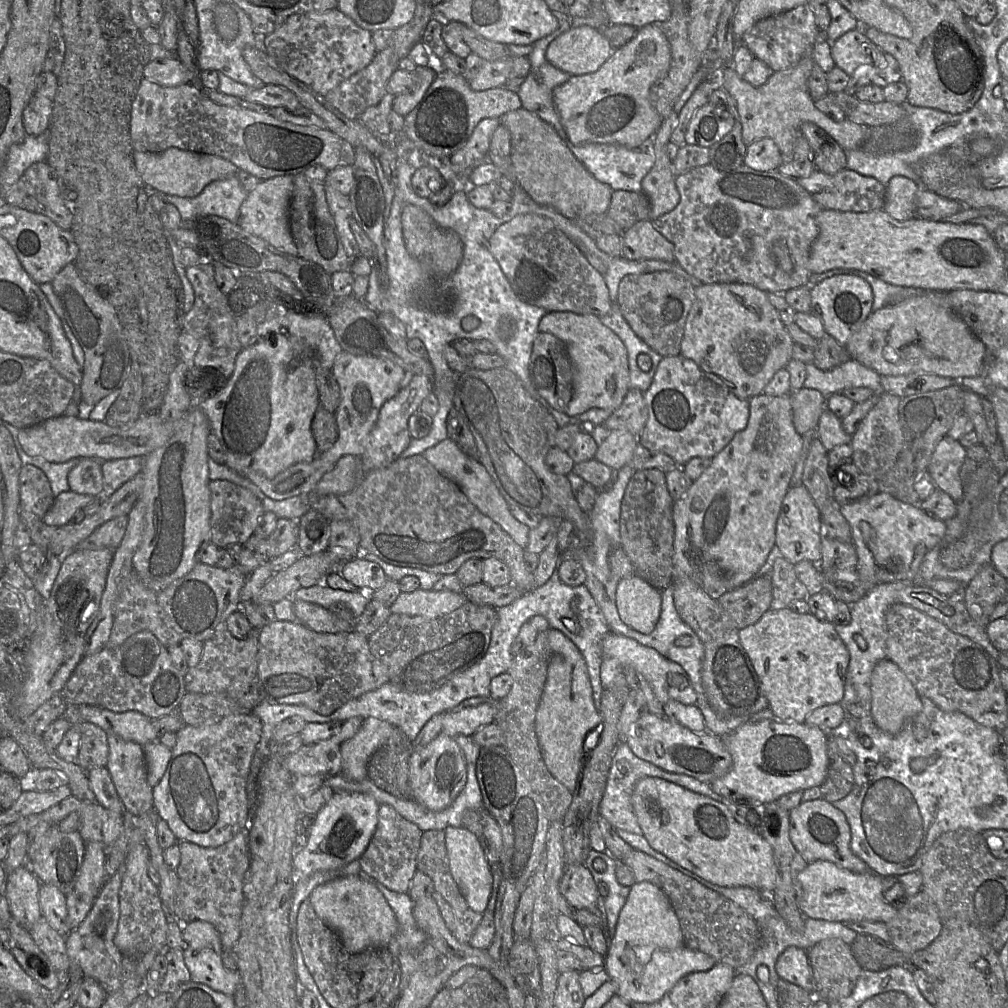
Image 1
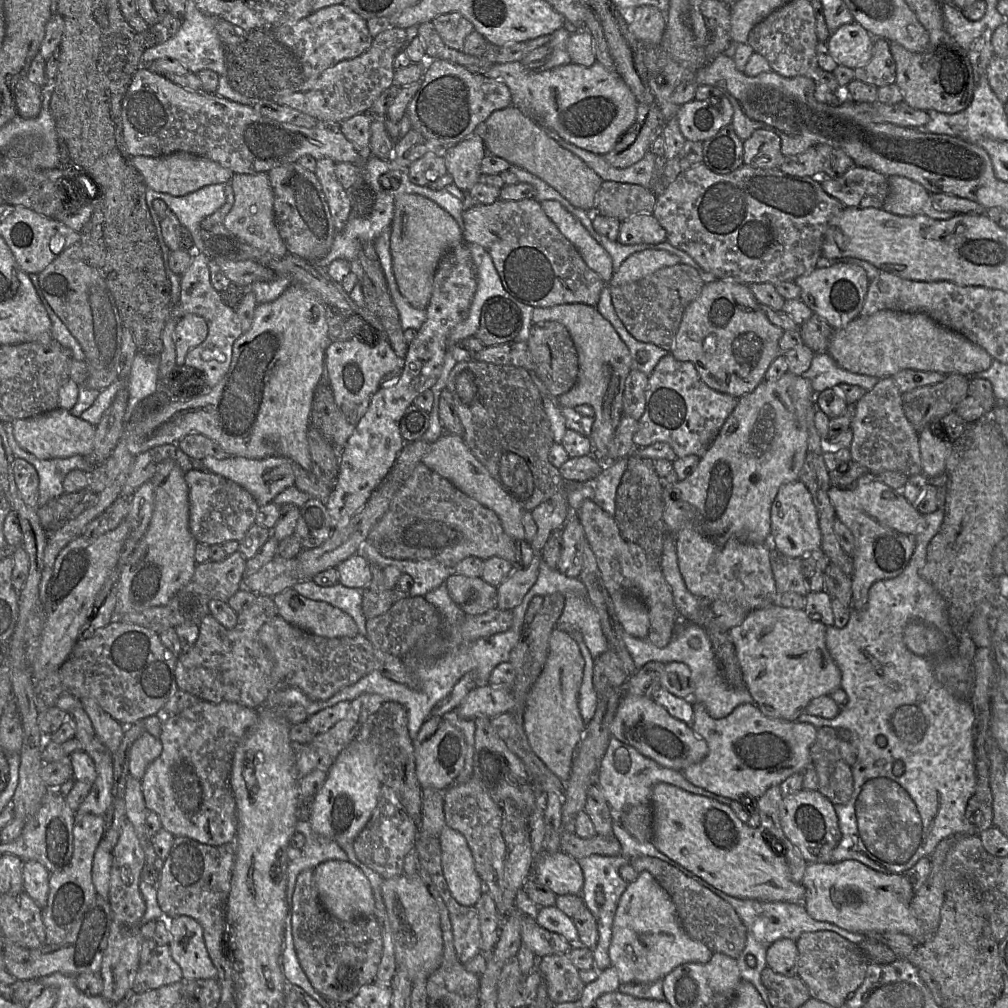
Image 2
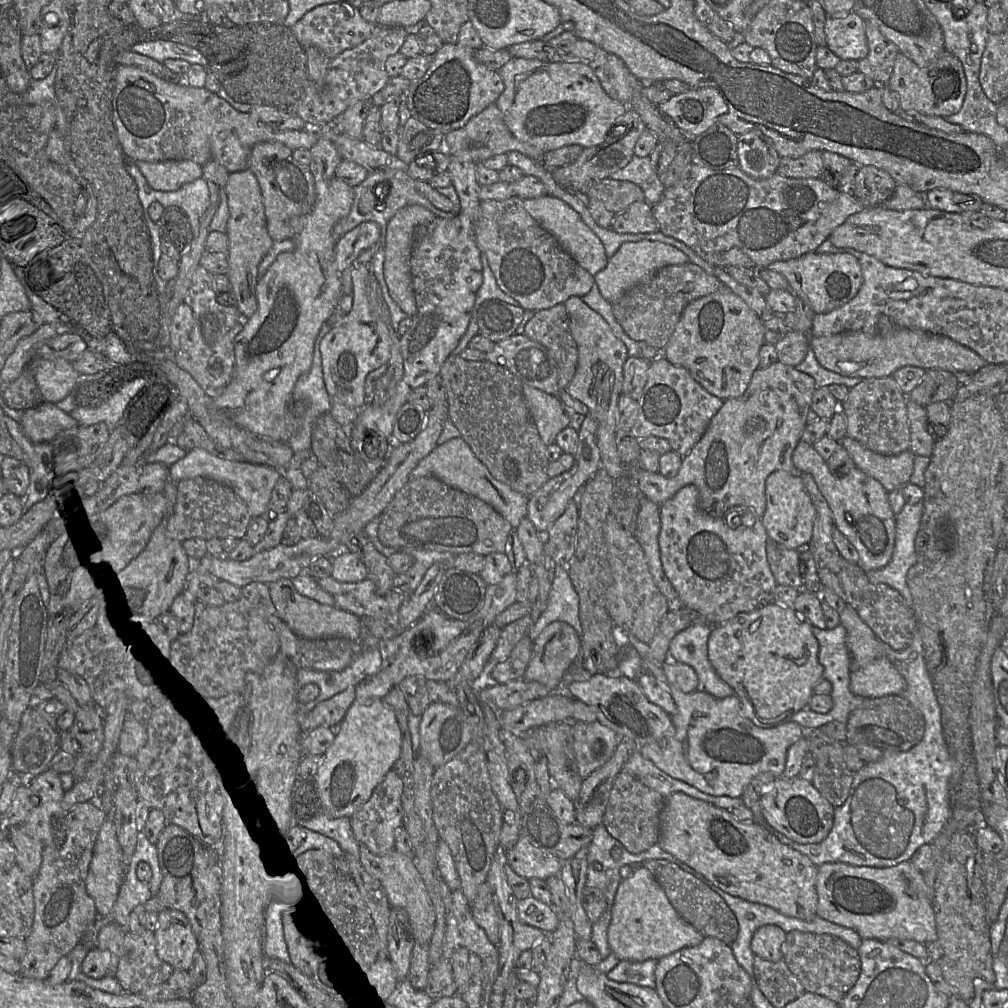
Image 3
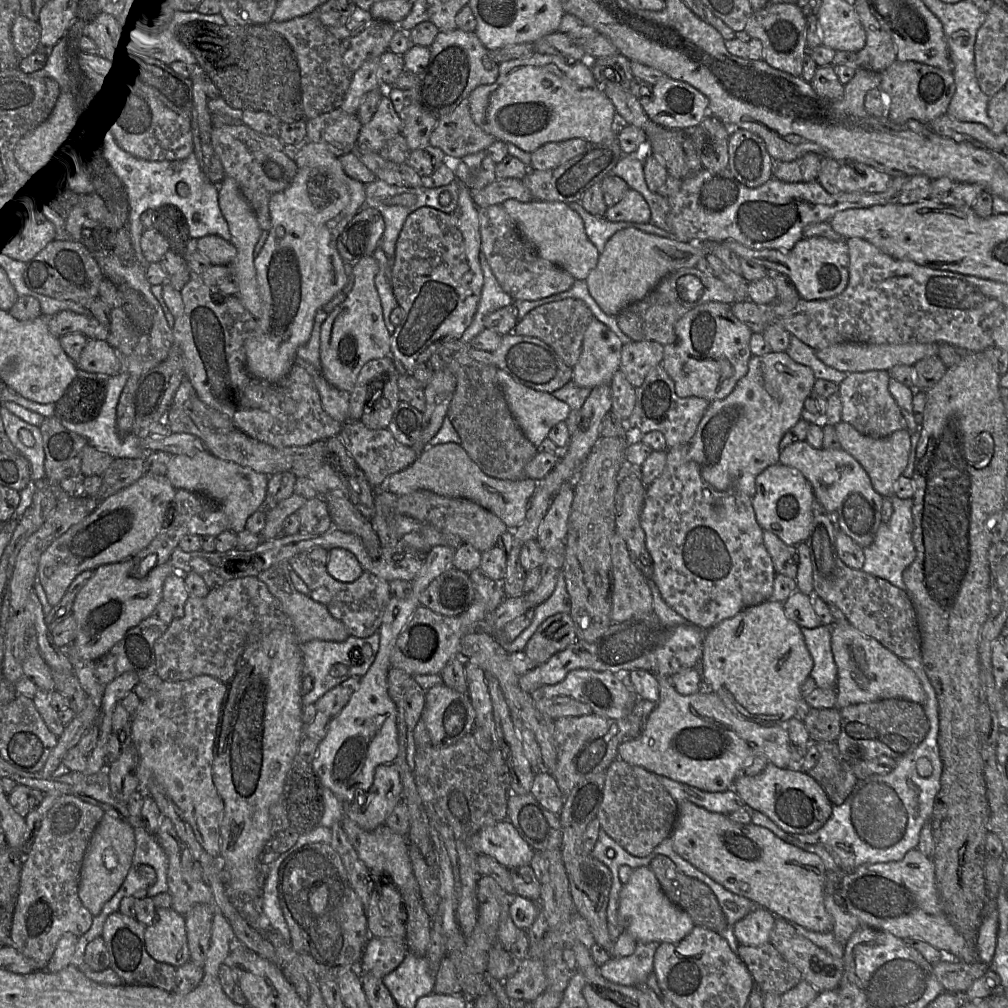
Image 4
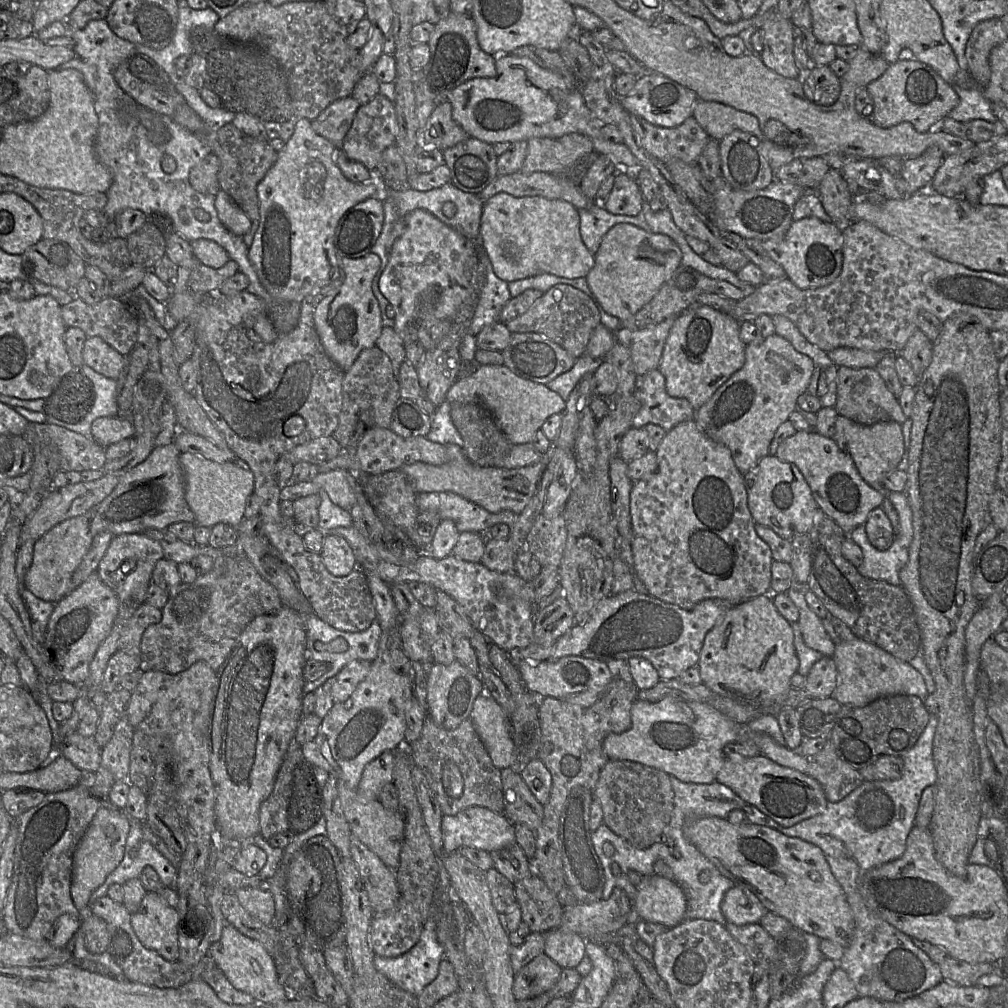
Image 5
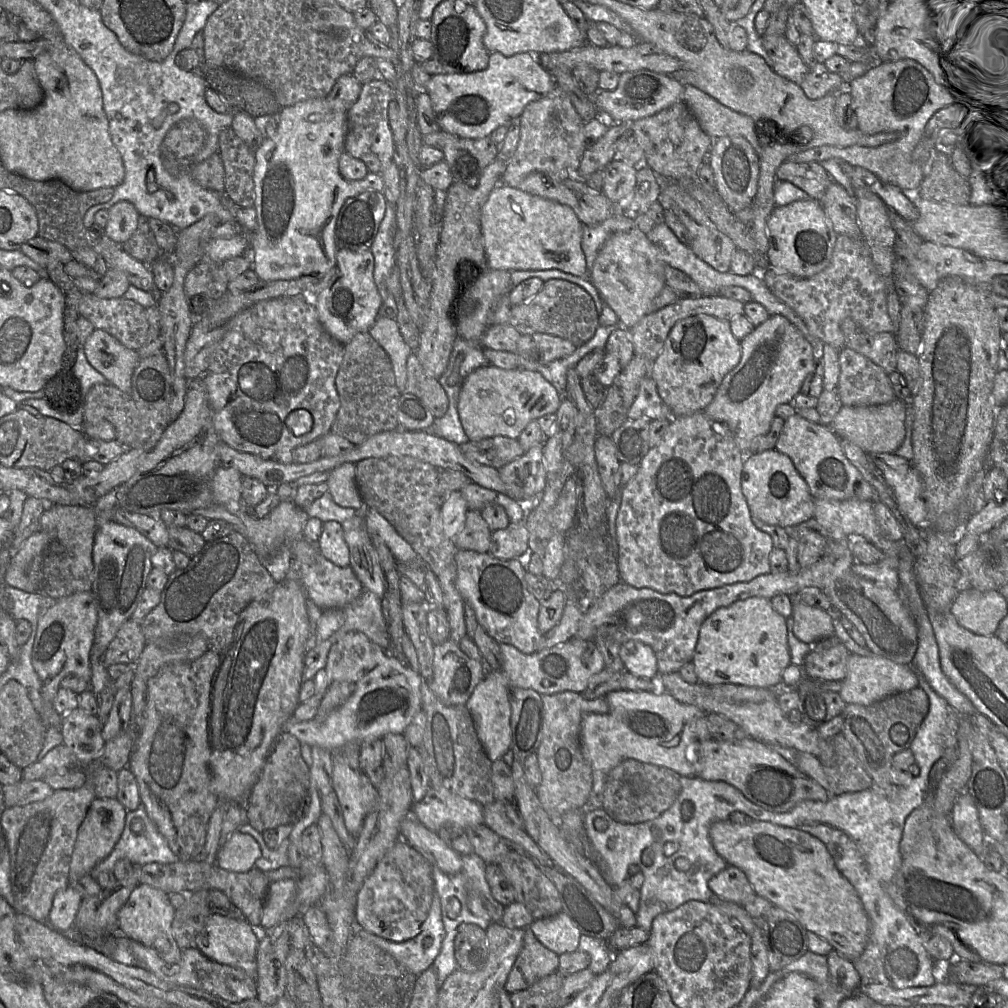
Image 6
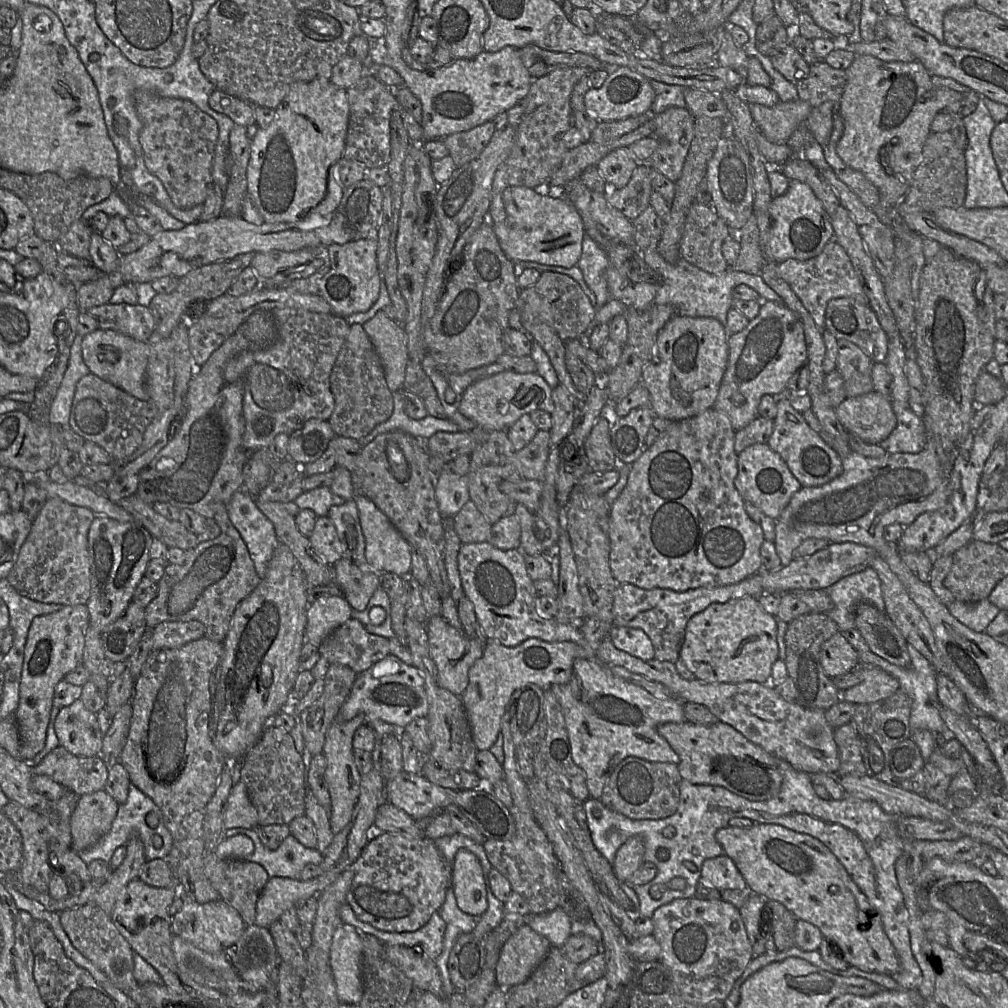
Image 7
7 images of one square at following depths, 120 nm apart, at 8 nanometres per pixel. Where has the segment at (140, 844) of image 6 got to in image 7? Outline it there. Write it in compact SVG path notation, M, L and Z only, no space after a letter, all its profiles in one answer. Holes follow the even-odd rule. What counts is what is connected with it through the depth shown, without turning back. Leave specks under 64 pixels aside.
M130 783L127 800L125 803L119 804L117 815L112 823L111 829L95 845L79 852L78 855L86 864L94 860L103 860L110 863L114 851L120 846L126 846L127 842L132 838L138 838L142 841L146 860L165 859L173 846L173 838L164 825L163 814L159 807L151 798ZM148 813L154 813L158 817L158 825L156 827L150 827L147 824L146 816ZM154 835L159 835L162 838L160 848L156 848L153 845L152 840Z

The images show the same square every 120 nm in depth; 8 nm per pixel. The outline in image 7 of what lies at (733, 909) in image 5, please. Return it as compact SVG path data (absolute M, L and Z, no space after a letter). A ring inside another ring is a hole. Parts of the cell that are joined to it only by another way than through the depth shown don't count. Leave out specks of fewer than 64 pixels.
M725 854L703 862L701 880L710 884L719 892L747 888L747 884L735 863Z

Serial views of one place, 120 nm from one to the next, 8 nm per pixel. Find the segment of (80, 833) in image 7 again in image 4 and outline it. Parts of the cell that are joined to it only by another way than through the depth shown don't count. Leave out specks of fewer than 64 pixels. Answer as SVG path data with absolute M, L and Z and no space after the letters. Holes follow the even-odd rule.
M105 812L90 839L81 869L79 898L93 916L100 914L104 905L117 893L129 872L135 850L134 829L121 817Z

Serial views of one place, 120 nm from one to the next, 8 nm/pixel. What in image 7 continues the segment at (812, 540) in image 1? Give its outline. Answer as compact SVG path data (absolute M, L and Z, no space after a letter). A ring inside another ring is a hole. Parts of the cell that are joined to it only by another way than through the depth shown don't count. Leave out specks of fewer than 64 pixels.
M753 444L738 454L738 473L734 485L744 502L756 506L774 520L786 508L793 494L802 487L783 458L768 444Z

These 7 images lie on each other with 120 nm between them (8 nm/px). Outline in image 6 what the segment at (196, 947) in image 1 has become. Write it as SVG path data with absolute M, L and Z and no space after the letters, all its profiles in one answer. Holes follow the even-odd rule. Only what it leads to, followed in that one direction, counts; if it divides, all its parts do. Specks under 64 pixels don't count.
M139 883L118 912L118 932L129 940L155 949L166 963L177 964L181 959L182 951L175 941L171 929L175 912L176 909L171 905L168 893Z

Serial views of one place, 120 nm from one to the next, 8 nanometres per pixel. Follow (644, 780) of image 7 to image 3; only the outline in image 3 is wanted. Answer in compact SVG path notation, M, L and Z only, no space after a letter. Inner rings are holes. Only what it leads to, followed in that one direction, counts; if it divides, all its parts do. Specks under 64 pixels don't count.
M621 771L614 782L609 803L603 817L607 831L632 854L639 854L657 844L661 832L661 813L665 797L643 784L626 771Z

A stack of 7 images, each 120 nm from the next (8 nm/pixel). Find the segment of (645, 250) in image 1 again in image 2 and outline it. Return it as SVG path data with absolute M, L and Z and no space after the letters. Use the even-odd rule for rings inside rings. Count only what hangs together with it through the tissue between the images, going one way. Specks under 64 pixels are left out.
M638 213L621 222L618 241L623 245L659 244L666 240L666 230L653 214Z

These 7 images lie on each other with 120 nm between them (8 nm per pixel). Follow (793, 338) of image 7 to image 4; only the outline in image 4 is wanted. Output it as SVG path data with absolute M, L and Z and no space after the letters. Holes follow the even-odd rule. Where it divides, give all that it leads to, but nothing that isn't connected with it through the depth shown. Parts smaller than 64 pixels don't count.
M787 352L752 355L748 372L724 399L711 401L697 431L689 443L688 455L695 461L702 478L719 491L736 488L751 499L756 492L756 478L767 467L780 463L780 441L800 419L804 401L811 393L815 376L811 368L795 362Z

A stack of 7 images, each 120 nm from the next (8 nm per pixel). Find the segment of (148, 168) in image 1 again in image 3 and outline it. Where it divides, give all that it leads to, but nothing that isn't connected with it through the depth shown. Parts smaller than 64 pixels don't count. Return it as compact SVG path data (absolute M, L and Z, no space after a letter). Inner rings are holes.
M191 160L135 161L155 190L175 191L186 183L202 178L202 166Z

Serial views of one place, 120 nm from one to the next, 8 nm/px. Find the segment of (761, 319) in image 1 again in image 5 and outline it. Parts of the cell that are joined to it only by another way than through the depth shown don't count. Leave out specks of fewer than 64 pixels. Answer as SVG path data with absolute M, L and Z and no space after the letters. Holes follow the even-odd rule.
M695 304L676 318L658 368L665 377L666 390L671 397L688 400L697 410L743 367L746 344L740 339L740 323L703 304Z

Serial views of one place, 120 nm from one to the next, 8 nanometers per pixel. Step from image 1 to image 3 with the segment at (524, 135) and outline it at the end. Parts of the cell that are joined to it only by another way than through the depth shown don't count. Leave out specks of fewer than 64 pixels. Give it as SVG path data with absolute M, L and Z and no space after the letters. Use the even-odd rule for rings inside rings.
M495 103L473 116L465 126L444 134L445 149L450 157L459 157L477 163L498 154L518 151L529 158L542 162L545 152L540 148L517 139L507 127L501 110Z

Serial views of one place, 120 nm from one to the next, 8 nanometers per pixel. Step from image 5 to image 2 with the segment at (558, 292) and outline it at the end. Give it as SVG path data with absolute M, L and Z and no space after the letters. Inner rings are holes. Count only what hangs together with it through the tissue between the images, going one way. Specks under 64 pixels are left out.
M556 321L533 324L528 346L535 364L534 374L543 382L550 394L559 398L570 391L577 382L579 362L576 347L566 327Z

